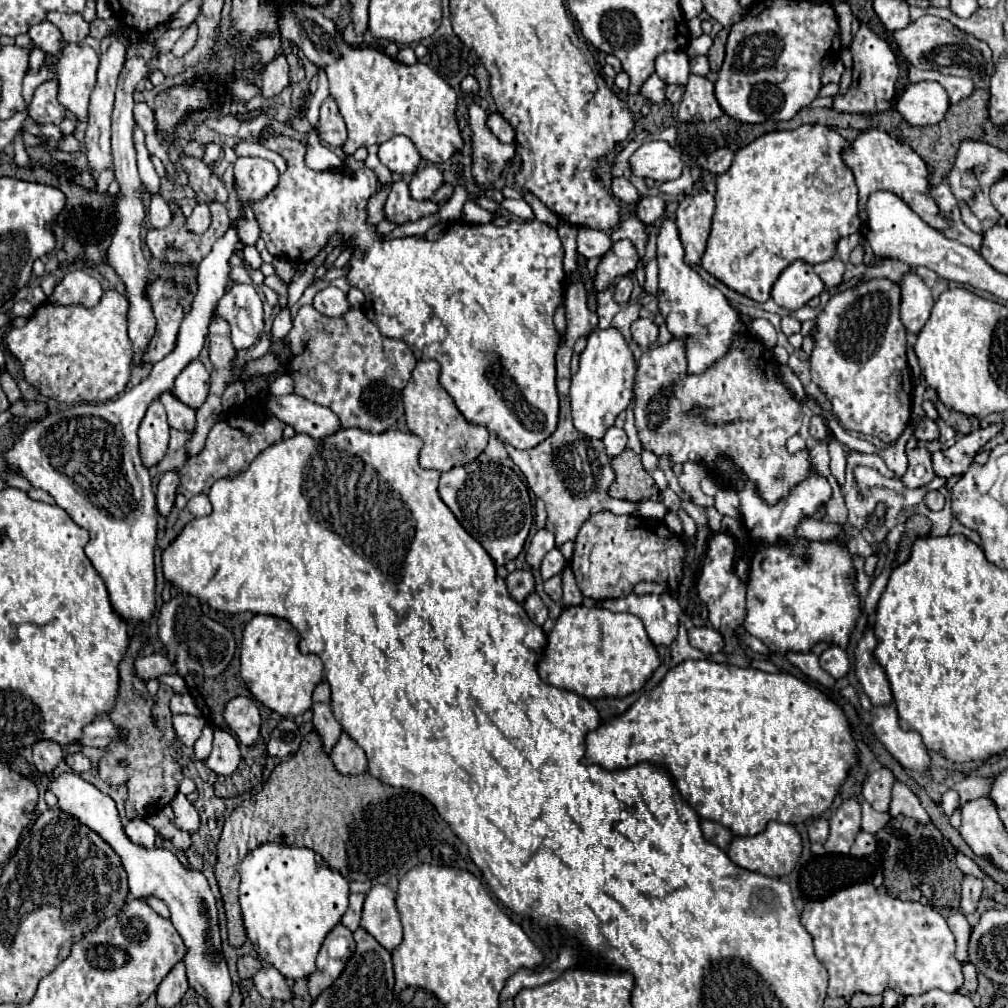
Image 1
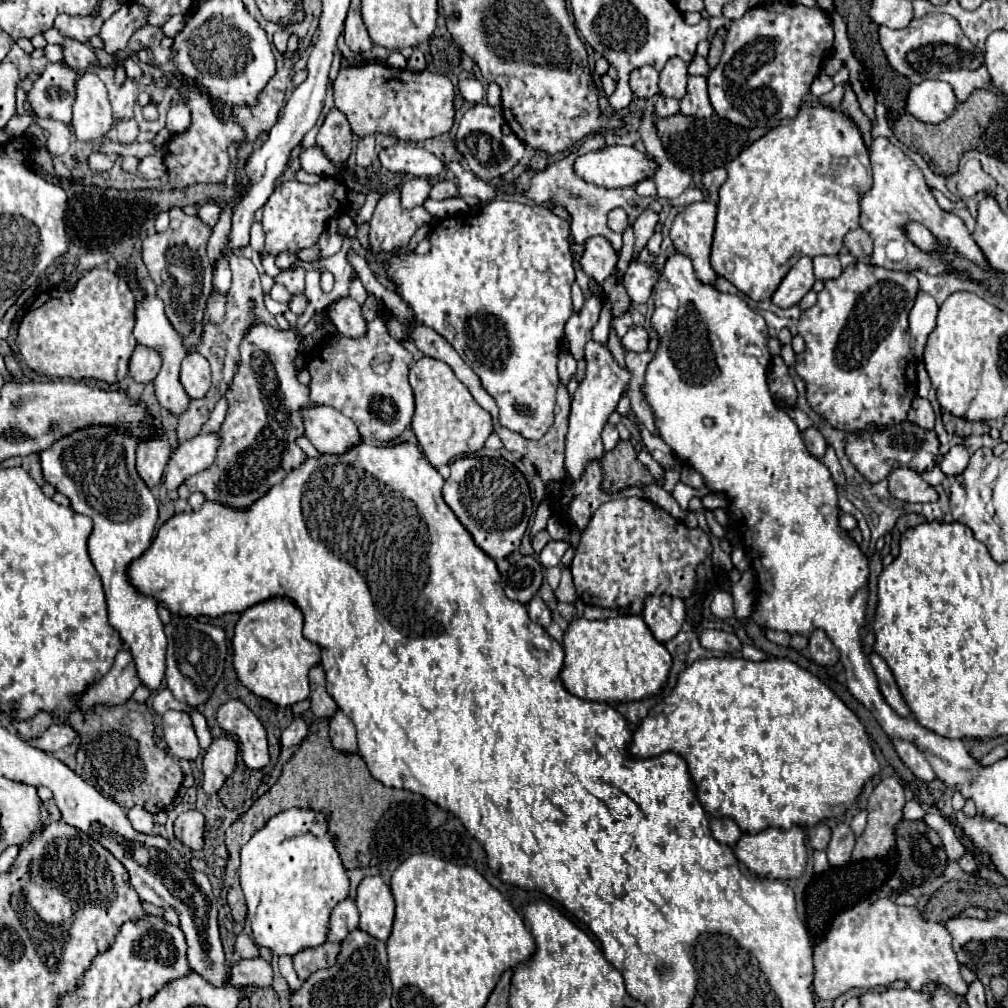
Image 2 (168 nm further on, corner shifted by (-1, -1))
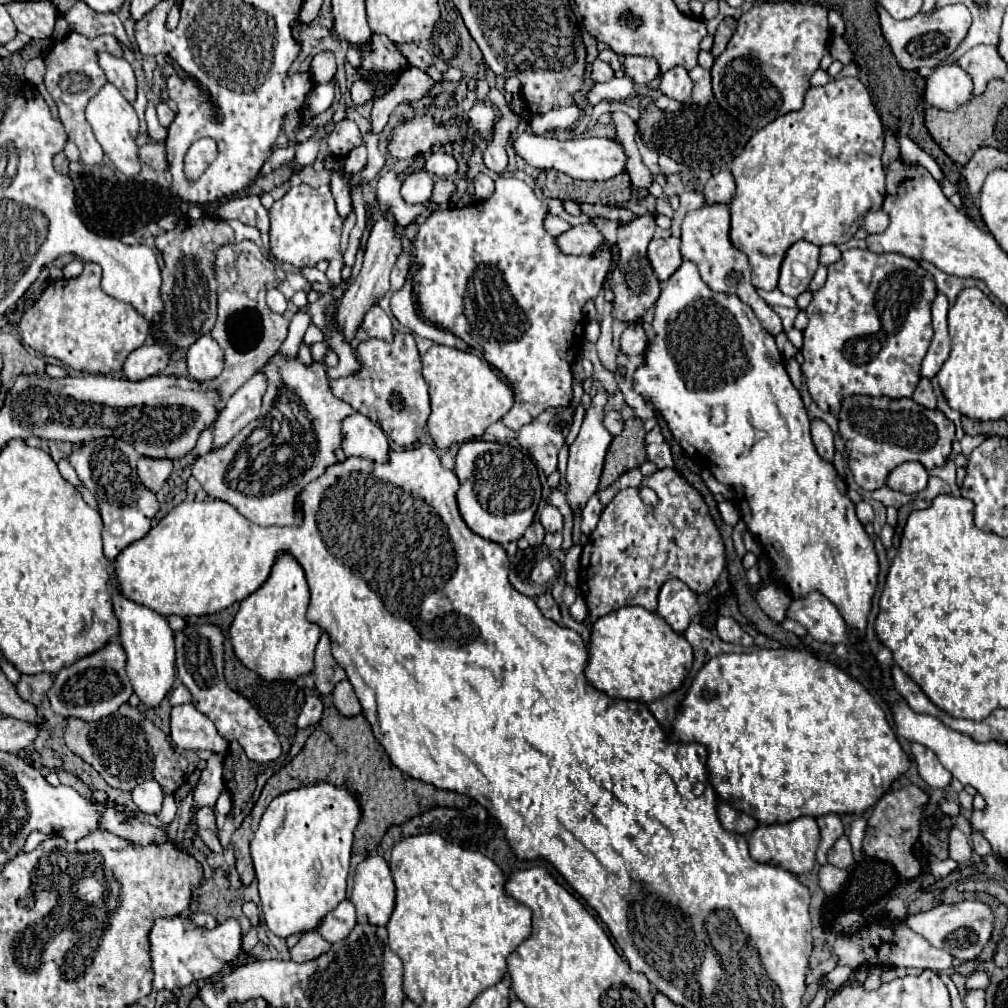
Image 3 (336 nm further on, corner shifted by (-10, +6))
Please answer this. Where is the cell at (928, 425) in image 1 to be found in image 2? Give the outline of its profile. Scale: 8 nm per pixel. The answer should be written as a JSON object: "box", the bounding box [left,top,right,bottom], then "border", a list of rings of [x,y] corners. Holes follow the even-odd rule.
{"box":[908,398,934,430],"border":[[[914,398],[912,408],[908,410],[908,420],[926,430],[932,430],[934,428],[934,410],[932,410],[930,402],[926,398]]]}

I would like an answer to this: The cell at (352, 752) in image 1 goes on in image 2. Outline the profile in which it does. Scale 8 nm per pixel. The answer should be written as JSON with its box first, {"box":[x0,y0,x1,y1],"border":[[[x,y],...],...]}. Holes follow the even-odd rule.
{"box":[328,710,358,752],"border":[[[336,710],[336,714],[328,722],[330,722],[330,740],[334,748],[342,752],[356,752],[358,742],[356,742],[356,728],[352,720],[342,710]]]}

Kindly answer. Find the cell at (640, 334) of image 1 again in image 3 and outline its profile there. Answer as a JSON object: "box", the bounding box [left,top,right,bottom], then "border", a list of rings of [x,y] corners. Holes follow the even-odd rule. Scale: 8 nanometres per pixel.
{"box":[621,323,647,355],"border":[[[631,323],[621,335],[621,353],[639,355],[647,347],[647,333],[641,323]]]}

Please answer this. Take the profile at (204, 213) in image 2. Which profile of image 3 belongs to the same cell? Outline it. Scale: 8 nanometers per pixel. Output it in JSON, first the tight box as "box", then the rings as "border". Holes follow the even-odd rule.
{"box":[215,197,271,255],"border":[[[231,197],[227,199],[225,203],[221,203],[217,209],[215,209],[217,217],[221,219],[239,219],[247,225],[255,225],[259,227],[259,231],[263,233],[263,251],[267,255],[271,255],[271,249],[269,249],[269,215],[265,211],[265,207],[261,205],[259,197]]]}

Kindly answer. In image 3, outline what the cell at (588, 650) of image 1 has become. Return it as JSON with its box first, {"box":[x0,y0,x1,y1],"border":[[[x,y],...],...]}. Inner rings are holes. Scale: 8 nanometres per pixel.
{"box":[585,607,693,703],"border":[[[621,607],[605,617],[599,617],[591,625],[589,661],[585,667],[585,677],[597,691],[607,693],[609,697],[631,699],[631,701],[639,701],[639,703],[657,701],[657,699],[665,697],[667,693],[675,691],[683,683],[691,665],[693,665],[693,649],[683,639],[683,635],[673,633],[673,629],[669,629],[669,625],[663,617],[659,617],[657,613],[651,613],[643,607]]]}

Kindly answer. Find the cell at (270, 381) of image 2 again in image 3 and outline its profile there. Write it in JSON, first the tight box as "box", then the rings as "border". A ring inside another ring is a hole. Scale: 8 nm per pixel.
{"box":[191,351,355,527],"border":[[[277,351],[259,371],[267,377],[267,391],[263,395],[261,415],[257,417],[257,421],[251,421],[247,427],[243,427],[229,445],[199,457],[191,473],[201,483],[207,495],[227,501],[241,515],[245,515],[249,521],[261,527],[299,525],[301,515],[295,509],[297,493],[309,481],[317,479],[325,471],[325,465],[337,461],[335,449],[341,443],[341,421],[343,417],[355,411],[345,401],[333,397],[329,389],[329,379],[325,375],[325,367],[319,363],[305,365],[297,357],[287,357]]]}

